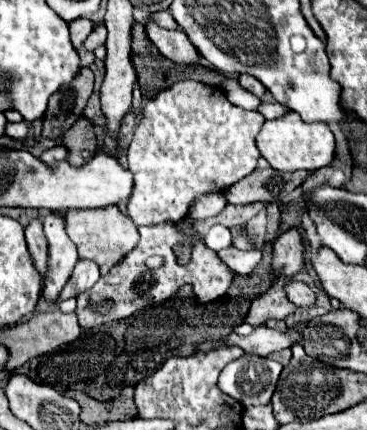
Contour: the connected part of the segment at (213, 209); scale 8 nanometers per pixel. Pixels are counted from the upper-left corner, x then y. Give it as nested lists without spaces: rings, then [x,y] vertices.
[[[205,195],[205,197],[199,197],[199,199],[191,205],[189,217],[193,217],[195,221],[209,219],[209,217],[217,215],[219,211],[223,211],[225,205],[227,205],[227,201],[225,201],[223,195]]]

